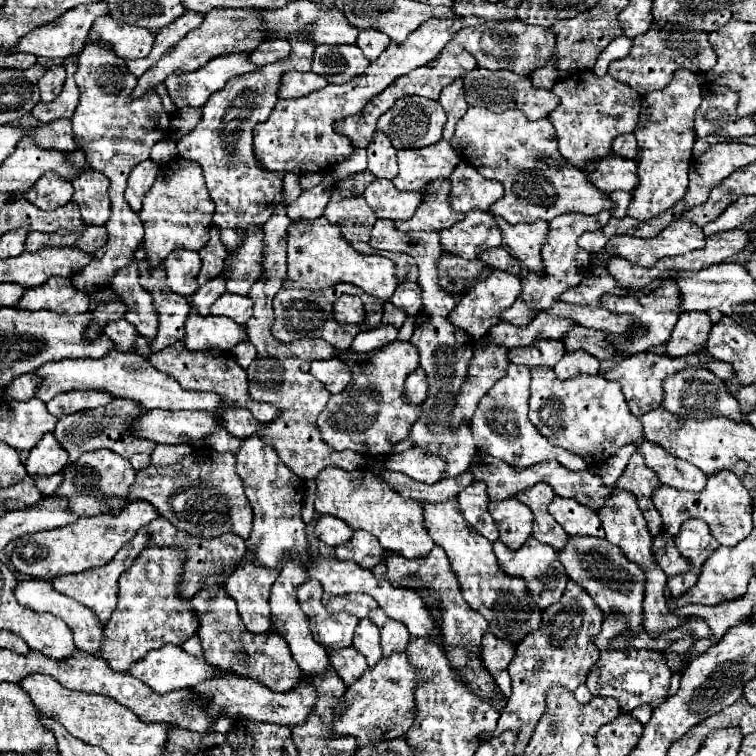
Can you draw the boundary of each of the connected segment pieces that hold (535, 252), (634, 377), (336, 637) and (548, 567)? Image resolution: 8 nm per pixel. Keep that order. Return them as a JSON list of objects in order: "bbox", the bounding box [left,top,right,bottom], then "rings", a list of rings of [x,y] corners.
[{"bbox":[495,218,549,274],"rings":[[[503,218],[495,220],[503,232],[503,246],[507,246],[533,274],[545,274],[541,248],[549,234],[549,222],[535,220],[531,224],[509,224],[503,222]]]},{"bbox":[601,350,733,416],"rings":[[[701,350],[697,354],[689,354],[689,356],[681,356],[681,358],[667,358],[667,356],[659,356],[653,352],[643,352],[643,354],[633,354],[633,356],[625,356],[625,358],[617,358],[617,362],[603,370],[601,376],[607,380],[613,380],[621,386],[621,392],[625,394],[625,400],[629,402],[629,410],[635,416],[643,416],[655,408],[661,406],[665,390],[663,390],[663,382],[665,378],[685,370],[685,368],[705,368],[711,374],[715,374],[719,380],[729,380],[733,378],[733,366],[721,360],[711,358],[711,354],[707,354],[707,350]]]},{"bbox":[301,600,359,650],"rings":[[[305,600],[301,602],[301,606],[303,612],[309,616],[315,640],[319,640],[319,644],[323,644],[327,650],[337,650],[339,646],[353,644],[351,640],[359,618],[355,618],[353,614],[331,614],[319,600]]]},{"bbox":[493,536,567,610],"rings":[[[531,536],[531,538],[525,540],[525,544],[519,550],[509,550],[501,542],[495,542],[493,548],[495,548],[497,560],[499,560],[499,566],[501,566],[503,572],[527,580],[527,588],[531,590],[531,596],[535,598],[535,604],[541,610],[555,604],[555,602],[559,602],[559,598],[565,590],[565,584],[567,584],[567,574],[563,570],[563,564],[559,562],[559,554],[551,546],[541,544],[539,540],[535,540]]]}]

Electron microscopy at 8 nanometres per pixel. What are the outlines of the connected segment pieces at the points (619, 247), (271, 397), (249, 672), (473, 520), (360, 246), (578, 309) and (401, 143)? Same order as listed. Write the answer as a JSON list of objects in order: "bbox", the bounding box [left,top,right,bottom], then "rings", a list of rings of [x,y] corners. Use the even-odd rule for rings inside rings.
[{"bbox":[607,218,705,268],"rings":[[[683,218],[671,222],[655,238],[635,238],[635,236],[613,236],[607,244],[607,250],[629,260],[635,266],[651,268],[653,260],[665,256],[677,256],[705,246],[703,230]]]},{"bbox":[245,290,363,480],"rings":[[[253,290],[249,296],[255,300],[255,316],[257,316],[257,318],[255,316],[249,318],[249,322],[245,324],[249,342],[257,348],[257,358],[247,368],[249,396],[251,400],[269,402],[279,408],[279,416],[271,422],[261,424],[257,436],[267,446],[273,446],[281,462],[289,470],[293,470],[293,474],[297,474],[301,480],[315,480],[325,466],[341,466],[343,470],[355,470],[363,466],[363,462],[343,462],[343,452],[331,450],[331,446],[327,446],[327,442],[321,440],[321,432],[315,420],[327,406],[331,394],[325,390],[325,386],[321,386],[319,380],[311,378],[311,374],[301,370],[301,364],[309,364],[317,358],[333,358],[337,350],[323,340],[311,340],[311,338],[301,338],[293,342],[277,340],[271,334],[271,326],[273,326],[273,318],[269,318],[271,304],[259,302],[261,300],[259,290]]]},{"bbox":[191,586,301,692],"rings":[[[213,586],[207,590],[201,590],[191,598],[193,614],[199,622],[199,638],[203,646],[203,656],[207,662],[213,666],[219,666],[223,670],[231,668],[239,676],[249,676],[253,680],[259,680],[267,688],[275,692],[291,690],[295,682],[301,678],[301,670],[297,662],[291,658],[287,642],[279,634],[251,634],[245,626],[243,620],[239,618],[235,600],[225,592],[223,586]]]},{"bbox":[457,482,499,542],"rings":[[[473,482],[471,486],[467,486],[459,496],[457,496],[457,502],[459,502],[459,508],[461,508],[461,514],[463,518],[475,526],[477,532],[481,532],[487,540],[495,542],[499,538],[499,532],[497,532],[497,526],[487,510],[487,492],[485,492],[485,486],[483,482]]]},{"bbox":[325,196,377,254],"rings":[[[363,196],[329,202],[325,208],[325,218],[329,222],[341,224],[343,236],[355,246],[355,250],[359,250],[361,254],[377,254],[377,250],[369,246],[369,234],[377,217]]]},{"bbox":[541,302,627,334],"rings":[[[555,302],[553,308],[541,310],[547,314],[557,314],[575,320],[577,324],[593,330],[611,330],[611,334],[623,334],[627,318],[615,318],[609,310],[603,310],[599,306],[571,306],[565,302]]]},{"bbox":[377,96,445,150],"rings":[[[407,96],[401,98],[387,110],[379,120],[377,128],[381,128],[393,142],[397,150],[407,150],[407,148],[425,148],[429,144],[435,144],[441,140],[445,126],[445,110],[435,108],[435,100],[429,98],[419,98],[419,96]]]}]

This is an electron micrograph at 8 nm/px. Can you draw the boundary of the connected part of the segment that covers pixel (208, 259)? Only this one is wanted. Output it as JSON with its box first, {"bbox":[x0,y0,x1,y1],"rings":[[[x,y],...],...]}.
{"bbox":[197,226,227,286],"rings":[[[211,226],[209,234],[211,234],[209,242],[199,250],[199,256],[203,260],[203,268],[201,268],[199,276],[197,276],[199,286],[207,284],[211,278],[215,278],[215,276],[221,274],[221,270],[223,270],[223,258],[227,256],[227,250],[225,250],[225,246],[221,242],[221,230],[217,226]]]}

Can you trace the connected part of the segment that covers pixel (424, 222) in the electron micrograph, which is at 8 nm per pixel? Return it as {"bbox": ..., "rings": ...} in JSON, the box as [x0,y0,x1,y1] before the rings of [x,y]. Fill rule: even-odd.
{"bbox":[395,180,463,232],"rings":[[[433,180],[429,182],[431,190],[427,196],[427,202],[419,206],[413,218],[395,222],[395,226],[401,232],[411,232],[411,230],[443,230],[447,226],[453,226],[463,218],[463,214],[453,212],[449,202],[447,202],[447,190],[449,190],[449,180]]]}

